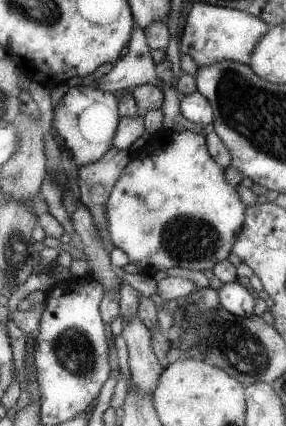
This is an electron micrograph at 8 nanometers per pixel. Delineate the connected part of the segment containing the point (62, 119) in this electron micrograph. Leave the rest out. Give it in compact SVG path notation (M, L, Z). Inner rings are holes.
M80 84L67 89L53 109L53 125L62 139L63 149L68 151L76 167L101 160L112 147L112 137L119 125L118 98L112 92L100 91L91 84Z

